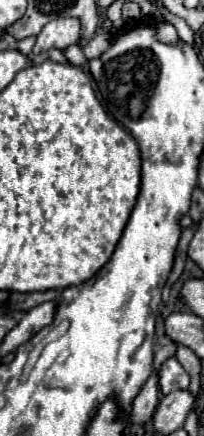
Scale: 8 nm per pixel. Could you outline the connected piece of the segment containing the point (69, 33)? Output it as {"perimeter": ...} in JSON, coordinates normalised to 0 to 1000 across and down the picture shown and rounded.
{"perimeter":[[[358,39],[260,44],[181,80],[181,99],[162,108],[162,122],[191,126],[240,112],[328,112],[338,103],[368,103],[387,94],[387,85],[397,85],[387,44],[358,44]]]}

